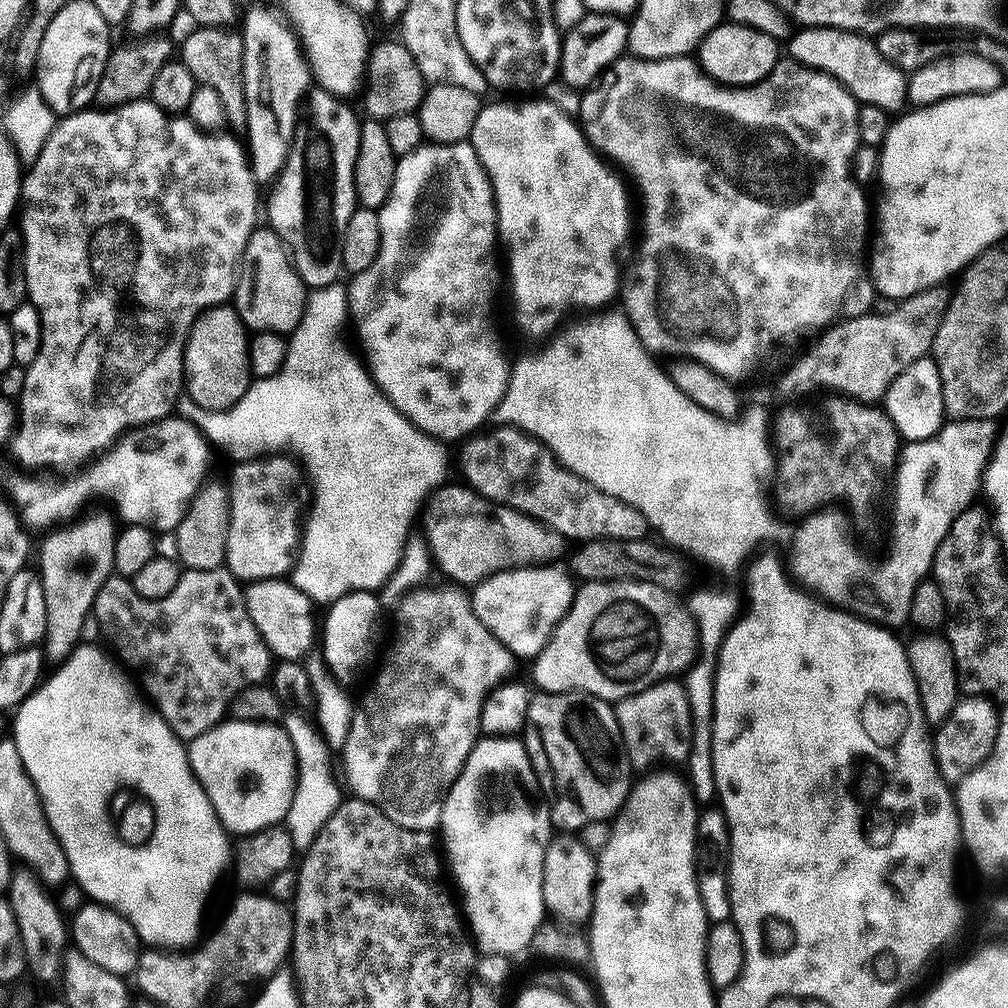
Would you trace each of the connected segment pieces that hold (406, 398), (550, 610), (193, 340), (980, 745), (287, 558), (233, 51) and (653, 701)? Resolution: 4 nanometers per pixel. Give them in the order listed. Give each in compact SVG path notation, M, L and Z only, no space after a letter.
M425 142L418 150L399 157L396 165L394 186L390 190L390 198L379 208L380 229L382 238L378 248L378 258L366 270L355 273L351 277L352 284L348 289L348 311L358 324L360 338L368 350L366 364L370 375L384 393L385 398L408 419L413 426L423 430L427 436L434 436L441 442L448 440L463 441L473 435L481 427L487 416L495 413L498 402L508 389L510 362L504 358L500 350L500 342L496 338L496 328L492 325L492 303L496 300L496 287L501 287L502 272L496 269L496 248L498 252L498 233L496 230L496 199L492 196L492 183L488 180L486 170L472 148L471 143L434 144Z
M541 566L487 576L471 589L470 599L482 626L512 651L513 657L535 658L552 637L556 623L570 610L573 595L573 577L563 567Z
M218 304L215 308L207 308L194 322L184 347L184 388L187 399L192 400L198 408L207 412L224 412L246 394L254 377L248 368L249 329L245 328L242 318L236 313L235 307Z
M964 696L956 701L950 718L946 718L934 732L936 764L945 780L959 782L969 776L992 753L998 738L1000 712L986 696Z
M288 454L242 460L235 467L230 479L232 516L228 520L226 567L241 582L287 577L296 563L302 521L310 504L305 469Z
M197 26L178 48L179 59L194 74L197 84L211 86L222 101L227 127L247 129L246 90L244 89L244 37L235 27Z
M662 679L646 690L615 701L614 707L628 760L637 773L647 773L647 768L655 764L683 765L688 760L693 748L691 704L679 679Z

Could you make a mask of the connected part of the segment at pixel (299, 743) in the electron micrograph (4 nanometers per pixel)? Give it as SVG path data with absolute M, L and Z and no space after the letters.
M292 714L285 715L282 727L288 733L296 755L296 789L290 802L286 827L292 839L293 849L307 850L330 818L330 814L334 814L334 810L340 805L342 793L332 777L333 753L329 751L317 727L311 721L309 723Z

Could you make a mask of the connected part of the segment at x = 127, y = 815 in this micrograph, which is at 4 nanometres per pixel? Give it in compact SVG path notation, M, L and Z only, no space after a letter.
M87 642L73 648L67 656L63 657L61 664L64 665L52 677L49 675L40 687L31 692L21 702L19 708L15 709L16 721L12 724L10 736L18 746L18 754L22 754L22 766L26 766L26 770L38 790L41 802L45 806L56 804L58 810L56 824L59 828L56 836L60 839L60 845L68 859L71 879L80 883L81 890L88 895L85 897L89 901L113 908L121 916L125 916L145 945L165 950L184 950L197 943L198 937L201 935L200 919L204 916L208 895L211 894L216 879L223 874L224 867L227 864L229 867L230 836L220 825L220 819L206 790L202 790L198 778L192 773L185 741L176 737L174 730L170 730L170 726L160 717L159 712L142 695L141 689L134 683L133 677L111 655L109 656L102 649L95 648L94 645L87 644Z

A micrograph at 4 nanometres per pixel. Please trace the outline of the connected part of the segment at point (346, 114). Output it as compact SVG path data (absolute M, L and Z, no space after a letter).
M319 86L309 91L306 111L299 121L296 135L292 138L292 148L288 152L284 169L271 185L272 193L268 196L267 223L283 238L296 272L309 289L334 284L341 279L344 272L342 238L346 234L346 222L350 222L350 214L358 206L354 190L354 162L358 158L362 120L344 104L347 103L341 97L334 96Z

